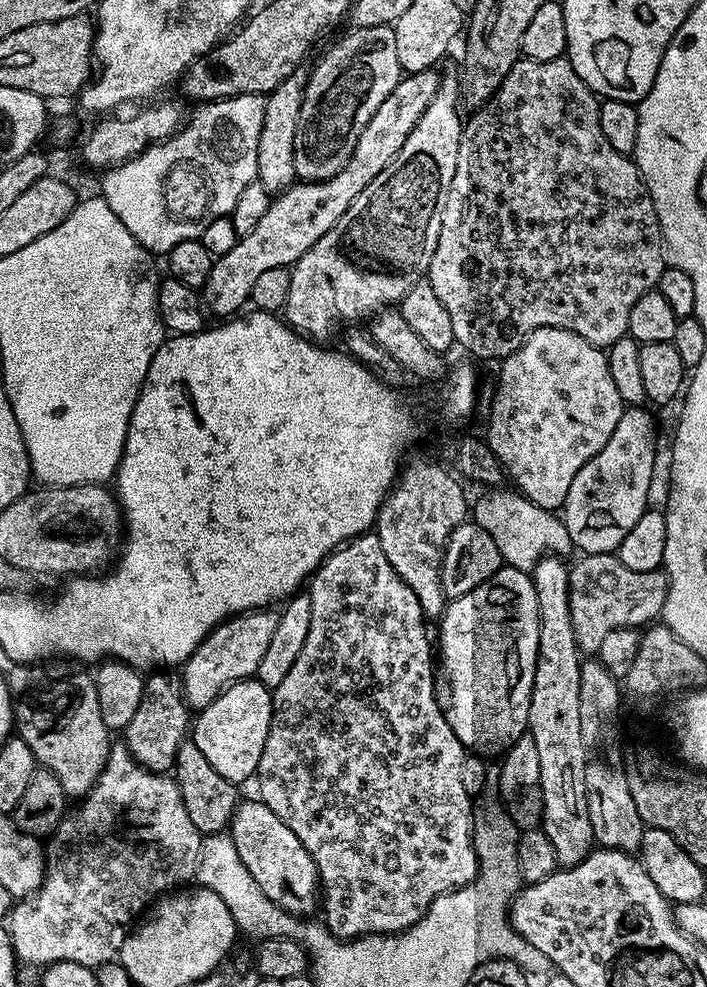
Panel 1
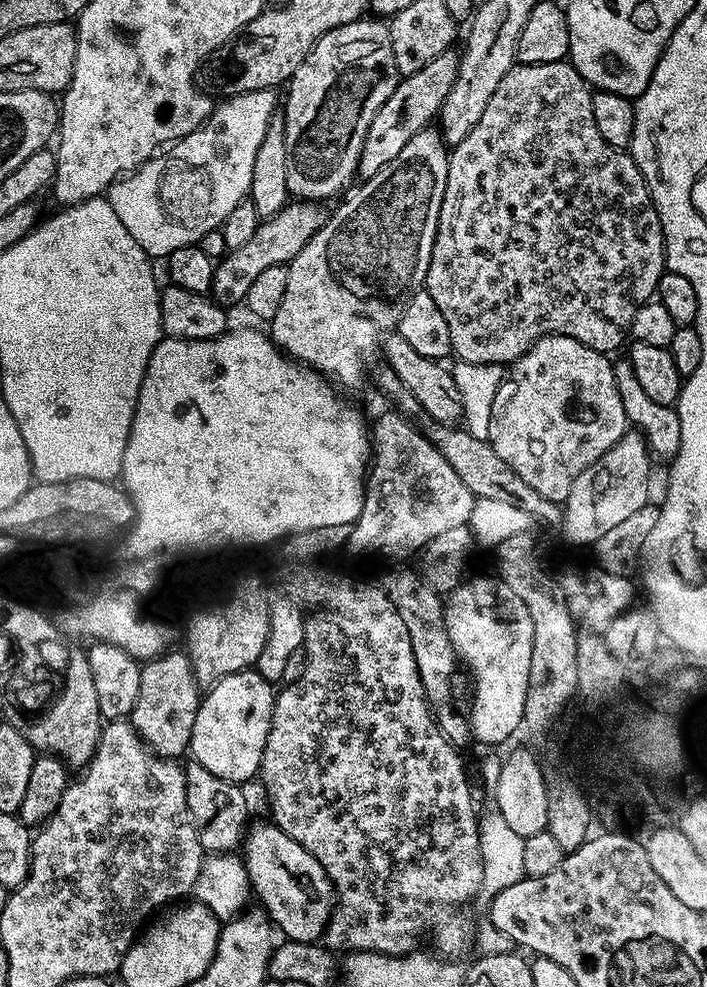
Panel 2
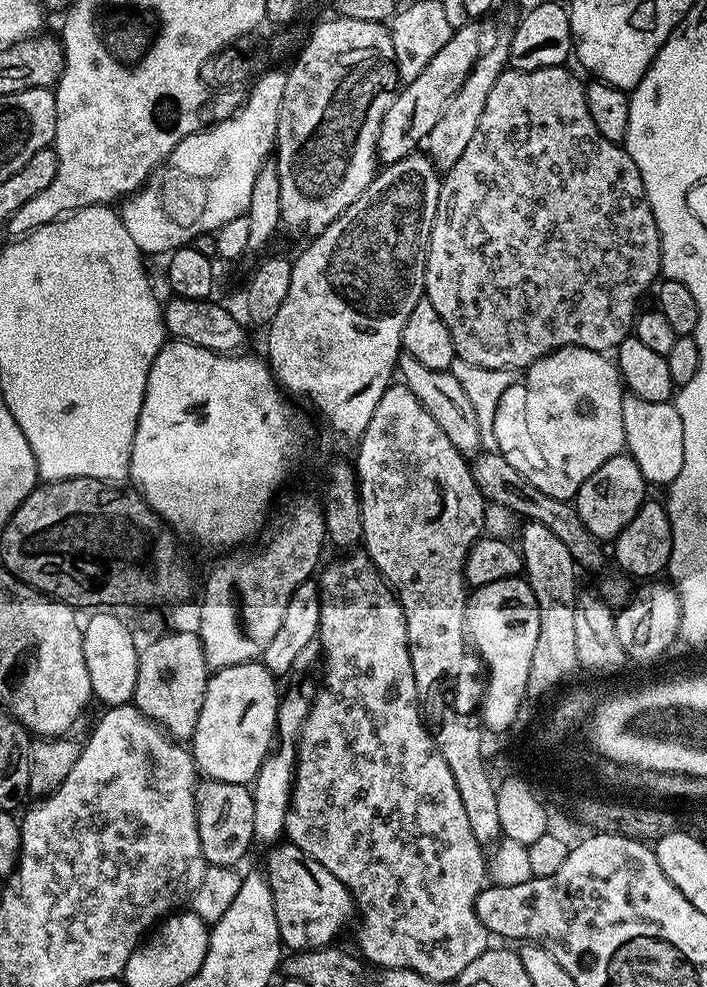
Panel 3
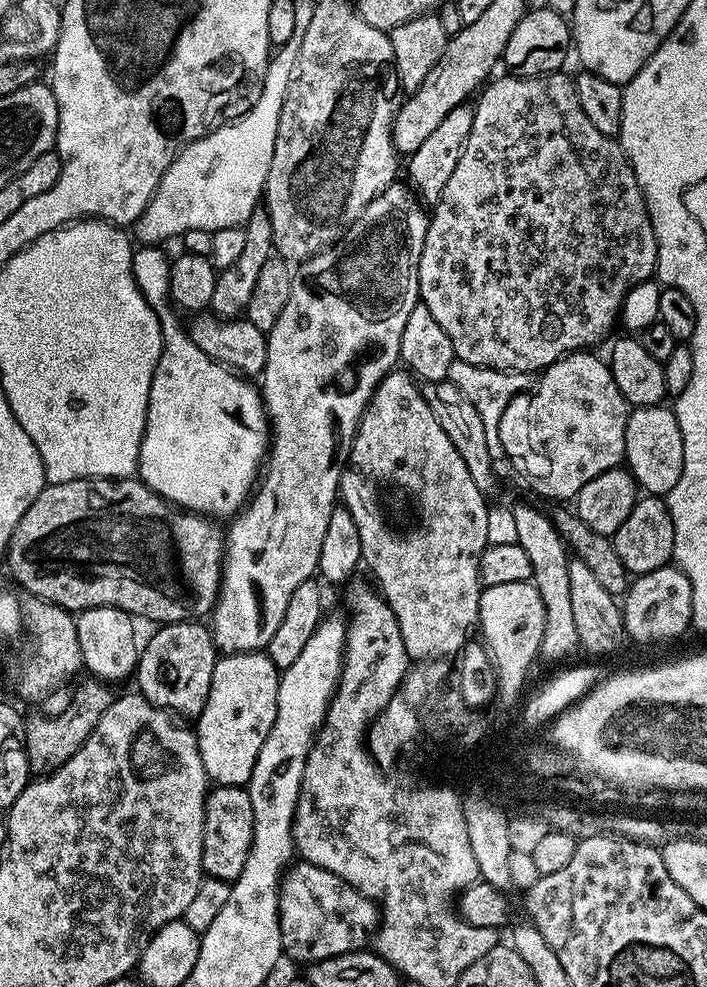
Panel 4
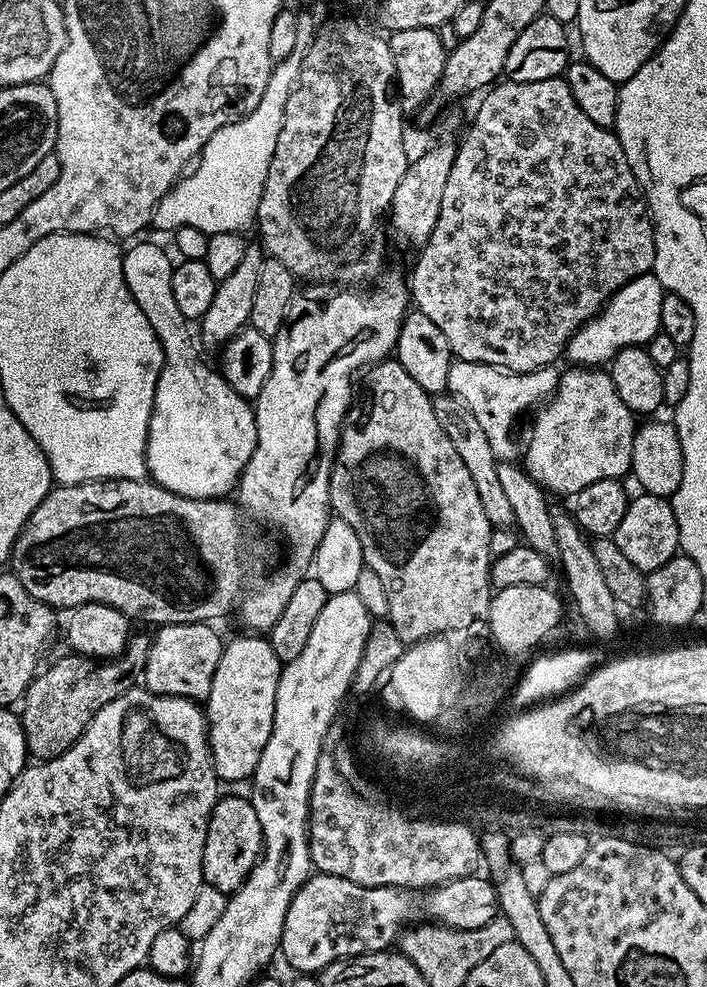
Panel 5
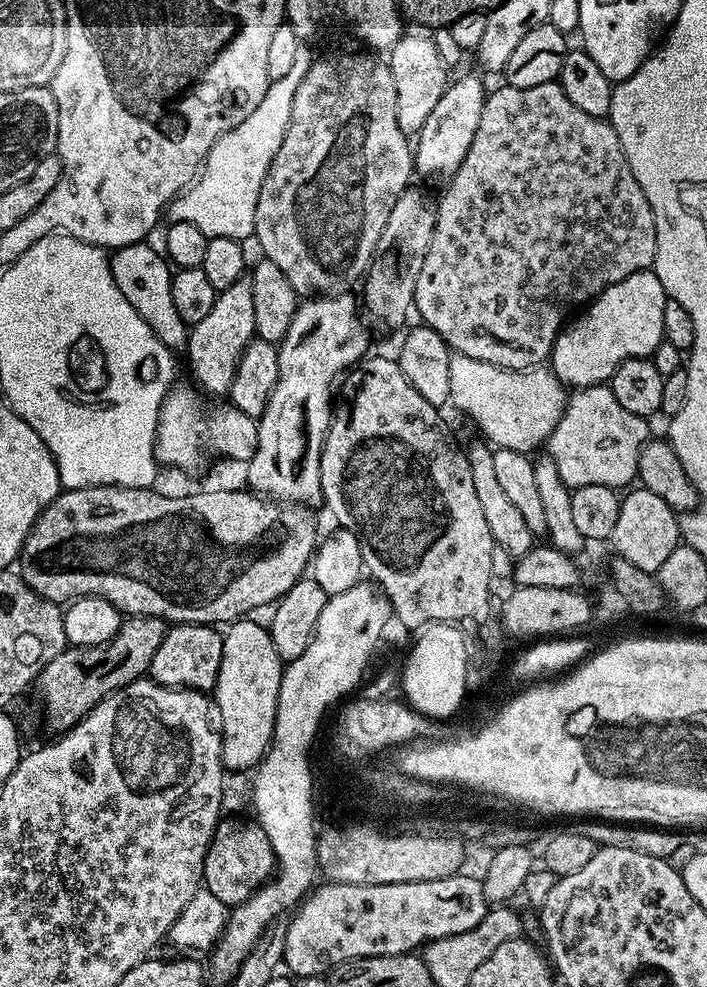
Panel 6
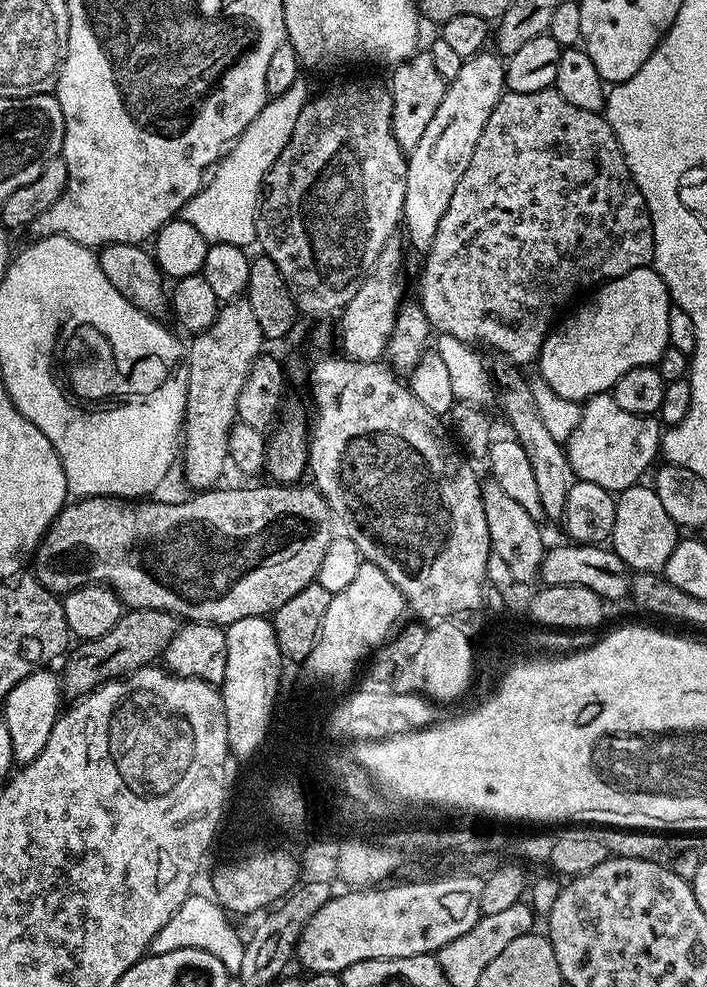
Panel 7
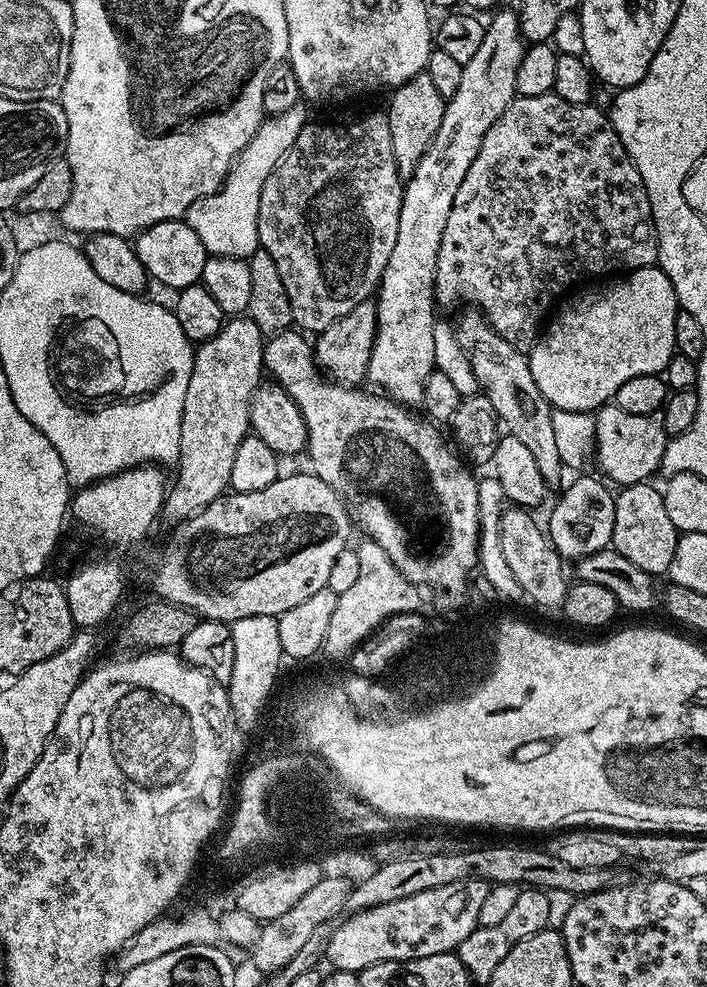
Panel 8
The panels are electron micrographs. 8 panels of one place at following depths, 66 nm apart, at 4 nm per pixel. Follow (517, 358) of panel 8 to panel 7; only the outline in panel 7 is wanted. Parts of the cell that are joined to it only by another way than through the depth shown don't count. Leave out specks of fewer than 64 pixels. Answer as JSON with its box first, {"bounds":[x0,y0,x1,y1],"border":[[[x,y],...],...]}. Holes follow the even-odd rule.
{"bounds":[494,366,574,522],"border":[[[516,366],[504,367],[508,368],[500,368],[494,372],[494,380],[498,385],[500,408],[504,411],[509,426],[512,427],[511,435],[520,443],[522,450],[526,450],[526,458],[530,458],[530,466],[534,470],[534,478],[538,485],[538,495],[545,517],[549,521],[551,519],[556,522],[563,521],[568,495],[574,483],[565,445],[552,438],[550,431],[546,430],[546,425],[542,422],[542,414],[535,405],[532,385],[528,380],[524,381],[524,376],[520,373],[523,371]]]}

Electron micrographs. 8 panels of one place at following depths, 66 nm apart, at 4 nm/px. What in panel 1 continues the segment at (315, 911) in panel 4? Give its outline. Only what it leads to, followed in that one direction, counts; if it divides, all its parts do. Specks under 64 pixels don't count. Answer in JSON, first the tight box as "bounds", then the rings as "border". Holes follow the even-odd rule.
{"bounds":[230,798,318,918],"border":[[[259,798],[253,800],[241,799],[232,811],[230,835],[234,842],[234,850],[250,870],[251,877],[270,902],[274,902],[283,912],[292,916],[308,918],[312,911],[318,908],[318,881],[316,867],[302,842],[294,838],[294,830],[270,810]]]}

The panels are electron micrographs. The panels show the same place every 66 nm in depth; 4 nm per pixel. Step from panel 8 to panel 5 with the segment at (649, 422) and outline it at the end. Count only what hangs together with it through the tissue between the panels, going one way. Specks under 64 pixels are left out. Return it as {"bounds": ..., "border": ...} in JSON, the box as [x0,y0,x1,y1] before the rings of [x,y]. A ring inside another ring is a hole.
{"bounds":[522,366,638,498],"border":[[[572,366],[569,369],[569,372],[560,372],[556,391],[535,413],[532,437],[528,440],[528,449],[525,447],[522,452],[522,467],[534,483],[549,493],[557,492],[560,496],[572,498],[594,482],[620,480],[631,473],[638,420],[626,402],[618,398],[618,390],[614,390],[614,382],[607,371],[596,366]]]}

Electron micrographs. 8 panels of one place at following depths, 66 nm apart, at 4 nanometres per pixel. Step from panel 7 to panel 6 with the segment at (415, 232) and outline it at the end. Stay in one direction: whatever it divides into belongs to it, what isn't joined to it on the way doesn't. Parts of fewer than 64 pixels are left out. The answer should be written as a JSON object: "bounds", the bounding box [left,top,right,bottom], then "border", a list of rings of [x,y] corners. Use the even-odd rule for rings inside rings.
{"bounds":[414,76,486,178],"border":[[[464,76],[449,83],[442,98],[438,98],[438,106],[426,118],[426,126],[422,126],[414,140],[414,168],[419,175],[421,172],[424,176],[451,178],[458,166],[462,166],[462,158],[466,158],[466,150],[474,142],[478,122],[482,122],[485,95],[486,87],[476,76]]]}

